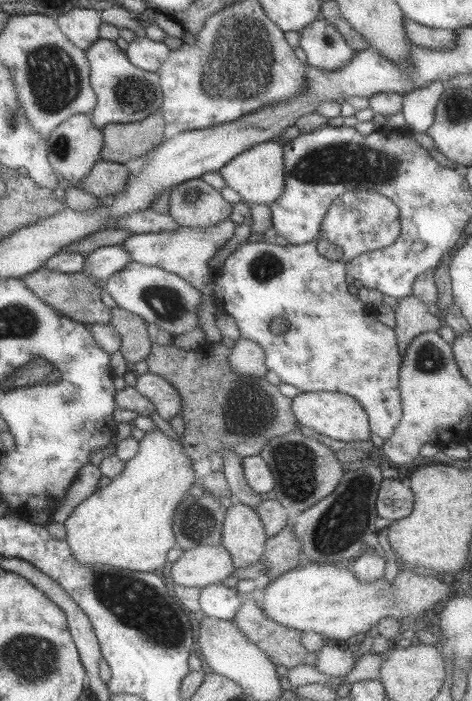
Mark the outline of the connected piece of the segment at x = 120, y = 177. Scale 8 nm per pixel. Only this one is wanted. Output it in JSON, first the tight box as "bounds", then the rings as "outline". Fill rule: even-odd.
{"bounds":[75,161,129,201],"outline":[[[98,161],[92,171],[82,181],[76,182],[75,186],[98,196],[107,201],[126,189],[126,181],[129,176],[128,168],[124,163],[112,161]]]}

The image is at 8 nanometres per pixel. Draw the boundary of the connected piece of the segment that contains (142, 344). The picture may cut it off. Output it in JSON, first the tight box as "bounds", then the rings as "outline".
{"bounds":[111,307,153,364],"outline":[[[117,307],[111,310],[111,324],[122,337],[119,351],[123,357],[134,364],[146,360],[153,345],[148,335],[147,322],[142,317]]]}

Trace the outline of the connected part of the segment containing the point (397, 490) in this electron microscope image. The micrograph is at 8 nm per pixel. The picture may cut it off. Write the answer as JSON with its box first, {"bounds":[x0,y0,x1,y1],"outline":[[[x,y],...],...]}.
{"bounds":[377,478,414,522],"outline":[[[400,478],[384,479],[377,494],[377,514],[392,522],[404,519],[413,512],[414,493]]]}

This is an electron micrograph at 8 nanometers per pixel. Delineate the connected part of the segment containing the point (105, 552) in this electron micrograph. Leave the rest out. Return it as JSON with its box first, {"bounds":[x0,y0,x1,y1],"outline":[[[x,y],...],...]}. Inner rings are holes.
{"bounds":[66,426,200,572],"outline":[[[158,426],[144,432],[139,440],[139,450],[132,460],[128,460],[124,470],[111,479],[105,488],[97,490],[88,496],[66,520],[66,540],[73,557],[80,565],[104,564],[121,570],[154,572],[167,562],[168,552],[177,545],[173,532],[173,521],[176,508],[189,494],[194,482],[200,482],[200,477],[193,469],[194,461],[186,454],[183,444],[165,435]]]}

